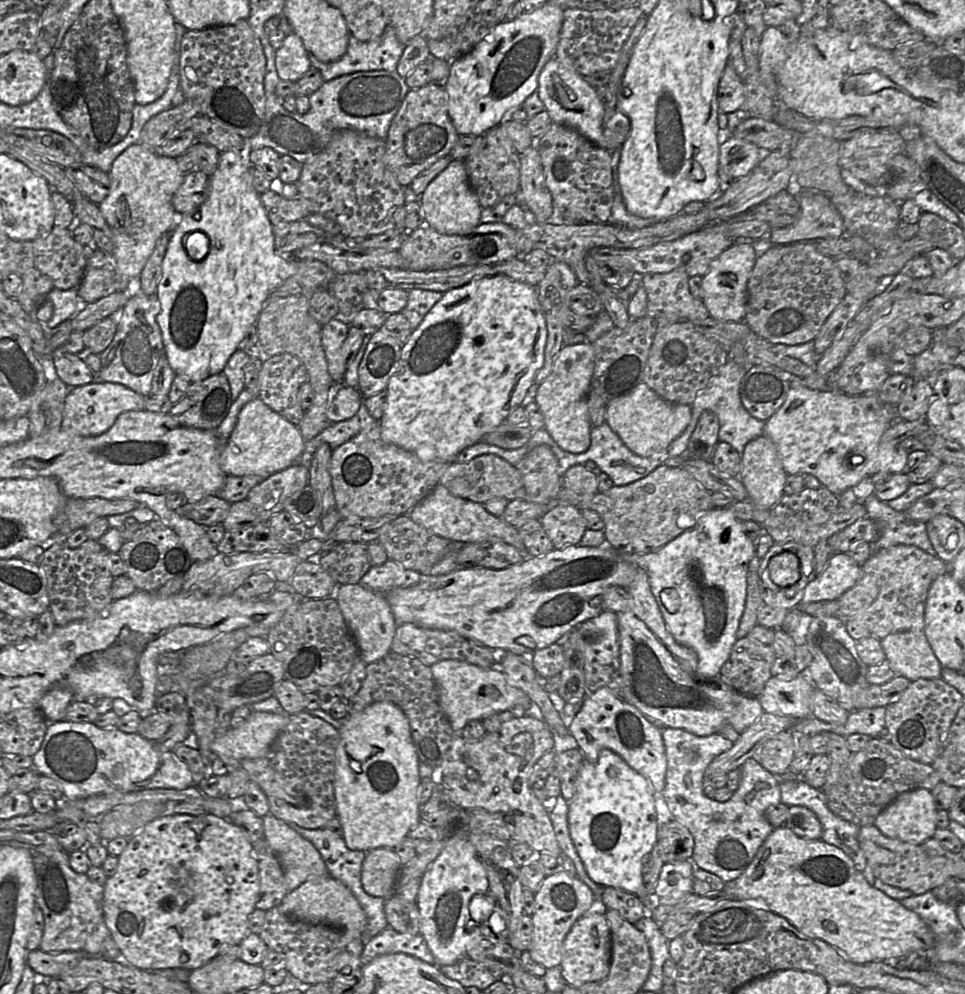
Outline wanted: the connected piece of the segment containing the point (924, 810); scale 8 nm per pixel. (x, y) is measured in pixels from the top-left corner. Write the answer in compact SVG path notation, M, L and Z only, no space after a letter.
M916 788L898 795L873 824L887 837L922 844L933 837L937 828L936 811L931 791Z

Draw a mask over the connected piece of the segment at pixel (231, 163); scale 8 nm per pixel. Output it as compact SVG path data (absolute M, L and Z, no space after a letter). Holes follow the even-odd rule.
M244 150L221 152L216 171L209 178L206 201L196 213L179 214L174 225L168 248L162 263L162 274L157 287L161 304L157 323L161 329L164 352L174 372L190 382L198 382L220 373L230 356L238 349L248 329L268 302L270 293L292 277L307 291L328 289L337 273L318 260L297 260L283 255L275 247L273 225L261 202L260 194L253 186L250 162ZM195 231L204 232L209 238L209 251L201 260L192 259L185 242Z

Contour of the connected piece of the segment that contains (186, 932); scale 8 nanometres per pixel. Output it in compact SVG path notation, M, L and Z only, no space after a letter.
M174 814L147 823L130 837L118 867L104 887L104 919L124 959L144 971L181 968L193 971L225 946L238 945L249 932L249 918L260 890L254 846L229 818L213 814Z

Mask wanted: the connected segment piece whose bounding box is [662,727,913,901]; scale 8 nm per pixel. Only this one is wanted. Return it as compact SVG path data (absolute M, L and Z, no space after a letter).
M662 727L662 738L667 758L666 783L662 795L673 818L684 824L694 838L694 866L717 875L725 883L738 878L774 829L766 817L767 809L782 802L788 806L799 805L812 810L822 825L821 839L843 850L869 884L898 901L913 895L910 890L888 885L874 876L858 842L860 826L834 814L821 789L810 786L801 777L780 779L780 776L765 769L755 758L749 758L740 767L739 787L729 800L720 802L704 794L704 773L708 765L734 743L721 733L698 736L686 730L666 727Z

